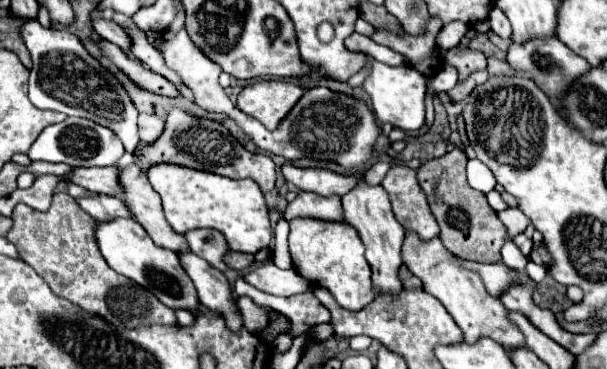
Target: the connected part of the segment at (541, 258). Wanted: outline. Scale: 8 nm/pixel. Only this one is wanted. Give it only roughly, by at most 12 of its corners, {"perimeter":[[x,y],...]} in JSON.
{"perimeter":[[535,243],[531,261],[549,267],[551,257],[543,243]]}

